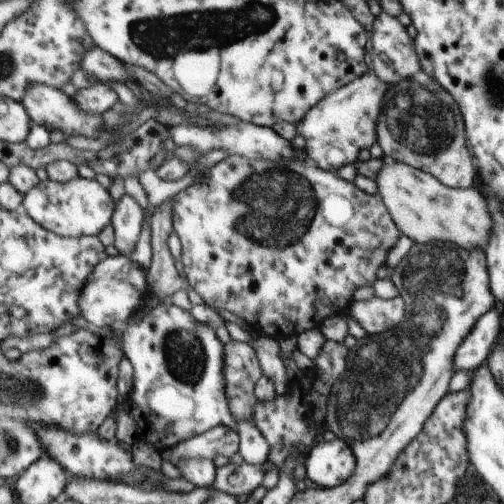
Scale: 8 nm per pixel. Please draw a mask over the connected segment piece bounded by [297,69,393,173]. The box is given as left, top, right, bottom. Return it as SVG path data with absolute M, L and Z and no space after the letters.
M371 69L366 75L353 79L311 108L297 124L298 132L305 140L307 161L334 173L339 172L345 164L357 162L359 150L368 150L376 142L375 123L384 110L385 102L381 100L390 84L393 83L381 80Z

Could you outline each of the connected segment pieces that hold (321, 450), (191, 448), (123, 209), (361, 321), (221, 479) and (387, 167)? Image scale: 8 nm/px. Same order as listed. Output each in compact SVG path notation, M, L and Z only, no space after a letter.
M319 440L311 448L305 462L307 481L323 488L333 488L347 482L354 474L357 460L346 440Z
M215 426L202 435L165 450L163 458L174 466L187 459L217 460L219 456L229 459L239 451L239 445L237 432L227 426Z
M124 194L117 202L112 226L115 234L114 246L123 255L130 255L137 240L141 238L141 226L143 226L143 212L141 204L130 194Z
M373 295L365 301L351 303L347 316L367 335L375 335L397 327L405 318L405 310L406 304L399 295L392 299Z
M247 461L240 465L228 463L218 468L217 485L214 487L215 490L223 491L241 500L263 485L265 475L263 468Z
M384 159L374 181L387 212L391 213L391 220L395 221L398 231L413 243L443 241L470 251L484 250L490 242L490 210L483 194L475 186L452 189L429 173L389 159Z

